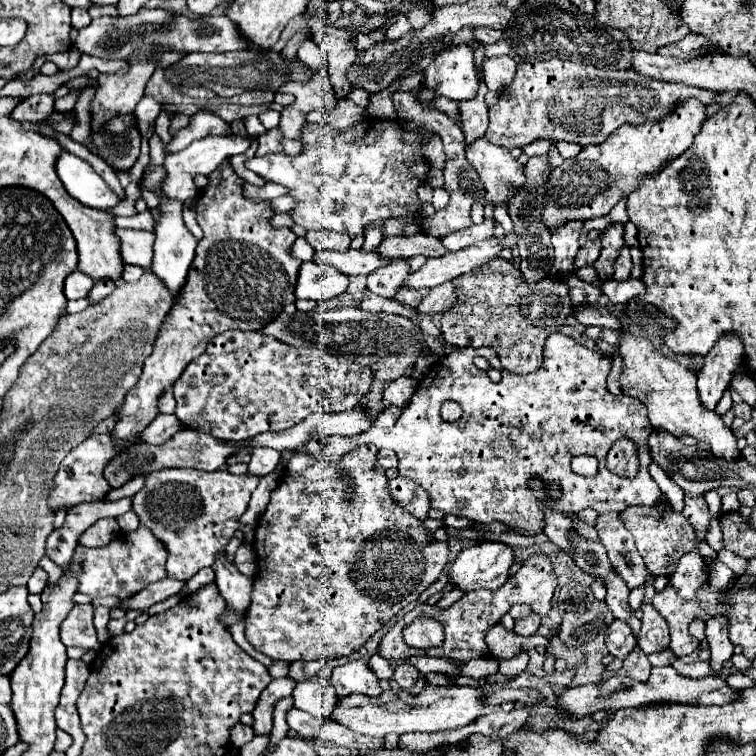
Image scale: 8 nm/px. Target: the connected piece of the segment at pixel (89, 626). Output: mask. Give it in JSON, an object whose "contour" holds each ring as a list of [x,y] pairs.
{"contour":[[[75,606],[61,624],[61,642],[85,650],[97,650],[99,640],[93,626],[93,606]]]}

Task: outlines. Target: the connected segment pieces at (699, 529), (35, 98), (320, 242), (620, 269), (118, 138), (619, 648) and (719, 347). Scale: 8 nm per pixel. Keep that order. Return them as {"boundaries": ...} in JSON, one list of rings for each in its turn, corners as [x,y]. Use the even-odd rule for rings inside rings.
{"boundaries":[[[[685,498],[685,510],[683,514],[689,518],[689,522],[695,526],[695,532],[699,534],[699,540],[707,538],[707,530],[709,530],[709,510],[703,498]]],[[[33,94],[31,98],[21,100],[21,104],[13,110],[13,118],[19,122],[39,122],[47,120],[49,104],[55,102],[53,94]]],[[[311,230],[307,234],[307,242],[317,250],[335,250],[335,252],[343,252],[343,250],[349,250],[349,238],[345,234],[339,234],[339,232],[333,232],[333,230]]],[[[625,246],[625,250],[621,250],[619,258],[615,260],[615,274],[613,274],[613,278],[615,280],[627,280],[631,276],[631,268],[633,268],[631,254],[629,254],[629,248]]],[[[131,114],[127,118],[113,118],[111,122],[107,122],[107,130],[103,130],[99,138],[91,134],[93,144],[99,148],[99,156],[109,166],[121,172],[129,170],[139,156],[141,136],[135,128],[131,128],[133,122],[135,122],[135,116]]],[[[615,619],[607,629],[605,641],[609,653],[621,660],[625,660],[637,646],[630,627],[618,619]]],[[[721,338],[705,356],[703,368],[697,374],[699,400],[707,410],[713,410],[729,388],[733,372],[741,366],[743,344],[737,338]]]]}

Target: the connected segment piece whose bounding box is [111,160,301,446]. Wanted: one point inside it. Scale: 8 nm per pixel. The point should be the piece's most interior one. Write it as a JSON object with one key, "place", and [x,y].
{"place":[243,263]}

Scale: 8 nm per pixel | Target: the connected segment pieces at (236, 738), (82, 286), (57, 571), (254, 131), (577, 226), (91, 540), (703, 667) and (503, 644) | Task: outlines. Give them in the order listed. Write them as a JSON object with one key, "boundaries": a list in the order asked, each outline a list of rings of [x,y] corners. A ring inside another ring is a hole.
{"boundaries":[[[[238,723],[230,730],[229,743],[235,748],[240,748],[243,744],[251,741],[255,737],[252,726]]],[[[75,270],[73,274],[69,274],[69,276],[65,278],[65,296],[67,296],[69,300],[85,298],[85,296],[91,292],[93,284],[95,284],[95,280],[93,280],[91,276]]],[[[46,555],[41,558],[39,566],[42,567],[49,575],[47,586],[56,584],[59,578],[62,576],[63,569],[56,565]]],[[[250,115],[244,119],[245,128],[251,136],[258,137],[266,132],[257,115]]],[[[567,222],[559,226],[559,234],[553,234],[555,248],[555,270],[557,276],[575,274],[575,256],[579,252],[579,236],[583,232],[583,222]]],[[[101,518],[93,526],[89,526],[81,534],[81,544],[83,546],[105,546],[119,534],[119,524],[115,518]]],[[[675,660],[671,664],[681,676],[687,676],[687,678],[703,678],[703,676],[711,676],[711,666],[709,662],[693,662],[693,664],[683,664],[681,660]]],[[[495,624],[489,632],[487,632],[487,644],[491,650],[491,656],[495,656],[497,660],[505,660],[505,658],[513,658],[515,654],[519,654],[519,648],[535,648],[535,646],[547,646],[549,640],[533,634],[529,638],[521,638],[515,632],[507,632],[501,624]]]]}

